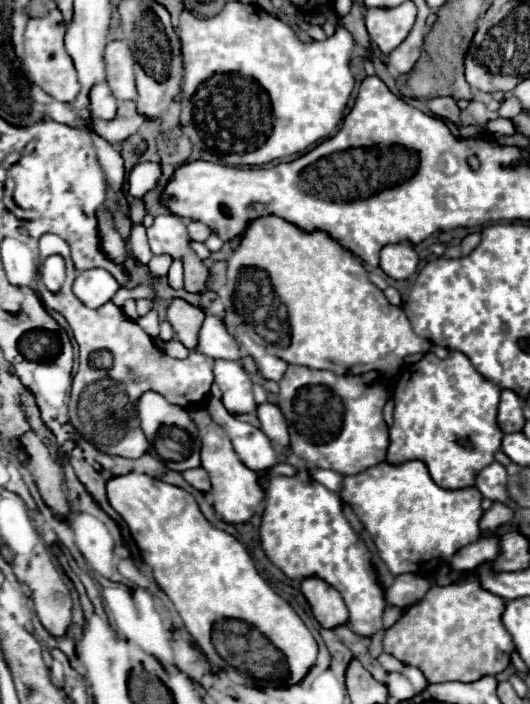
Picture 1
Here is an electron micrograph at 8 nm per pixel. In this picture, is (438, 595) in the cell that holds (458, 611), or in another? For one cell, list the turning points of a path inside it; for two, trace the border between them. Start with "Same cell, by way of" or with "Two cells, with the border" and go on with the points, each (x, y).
Same cell, by way of (455, 603)

